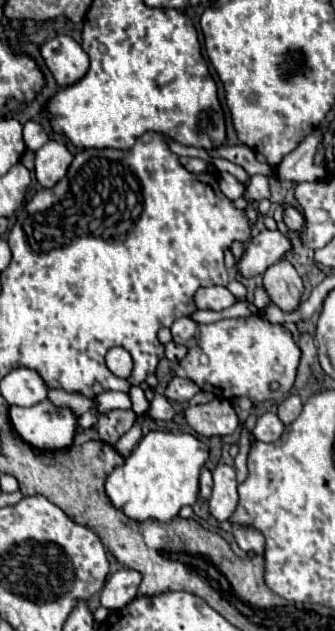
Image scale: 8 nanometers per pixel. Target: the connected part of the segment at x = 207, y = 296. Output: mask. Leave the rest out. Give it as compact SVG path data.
M211 286L211 288L201 288L195 294L195 304L199 310L225 310L233 306L237 298L225 288L225 286Z

